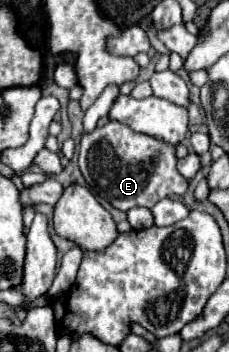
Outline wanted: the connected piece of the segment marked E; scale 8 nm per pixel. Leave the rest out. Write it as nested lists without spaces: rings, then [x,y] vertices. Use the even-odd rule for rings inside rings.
[[[110,121],[104,127],[82,135],[78,161],[90,189],[120,211],[128,211],[132,207],[150,209],[160,199],[170,195],[184,195],[188,189],[188,181],[184,181],[176,169],[174,145],[156,141],[148,135],[132,133],[132,129],[116,121]],[[114,155],[122,165],[114,165]]]

